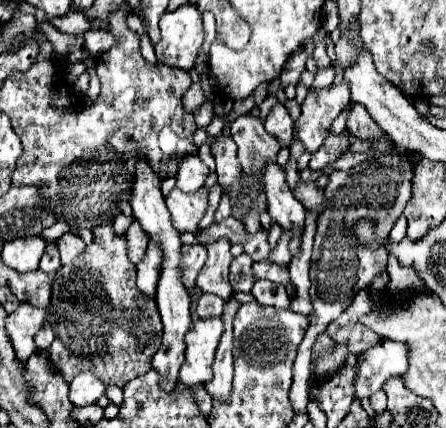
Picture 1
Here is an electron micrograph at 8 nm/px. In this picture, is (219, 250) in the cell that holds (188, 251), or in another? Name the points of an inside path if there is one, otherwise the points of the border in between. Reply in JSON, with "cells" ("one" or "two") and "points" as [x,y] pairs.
{"cells":"two","points":[[197,290],[196,283],[199,274],[203,271],[203,266],[205,265],[205,262],[208,258],[208,252],[205,248],[205,245]]}

